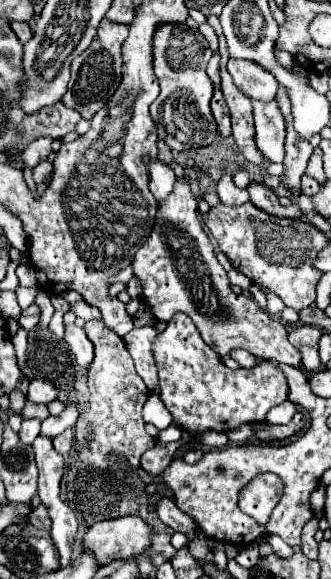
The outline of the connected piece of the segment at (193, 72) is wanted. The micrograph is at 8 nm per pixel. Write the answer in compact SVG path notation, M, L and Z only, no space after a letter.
M160 24L152 42L154 74L160 80L160 94L154 100L150 112L158 130L158 138L174 152L210 146L218 136L218 126L210 112L212 80L206 74L206 64L212 56L206 38L186 24Z

